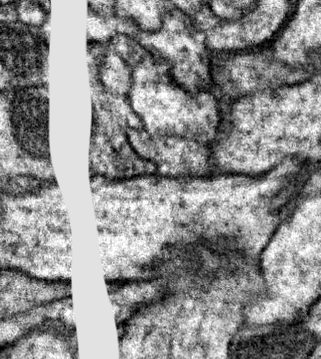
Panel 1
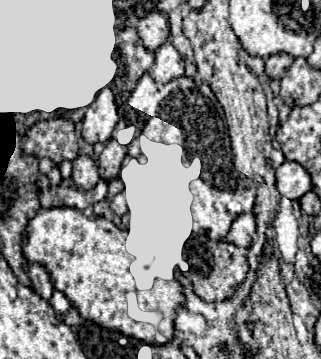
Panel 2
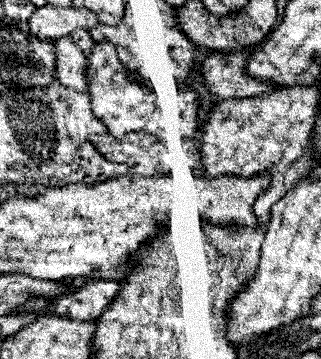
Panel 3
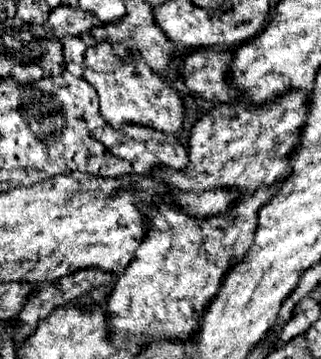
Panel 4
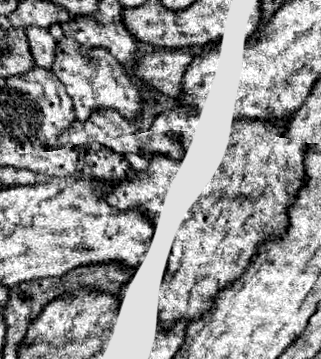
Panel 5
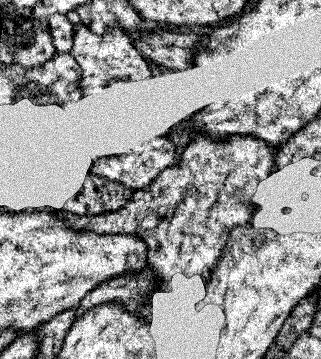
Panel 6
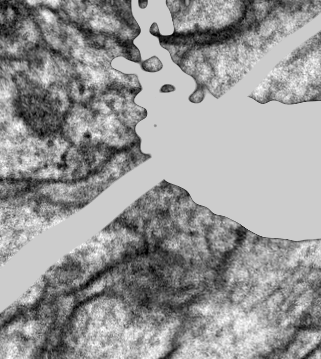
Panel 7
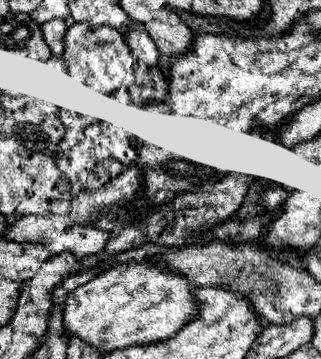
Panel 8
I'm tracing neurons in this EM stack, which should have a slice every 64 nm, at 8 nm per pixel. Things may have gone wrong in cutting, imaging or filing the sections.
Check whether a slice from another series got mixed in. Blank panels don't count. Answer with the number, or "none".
2

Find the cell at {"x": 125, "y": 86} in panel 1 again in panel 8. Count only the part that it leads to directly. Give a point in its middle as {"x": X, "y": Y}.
{"x": 54, "y": 32}

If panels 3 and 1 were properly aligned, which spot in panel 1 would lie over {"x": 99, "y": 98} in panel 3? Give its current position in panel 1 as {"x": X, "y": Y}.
{"x": 134, "y": 94}

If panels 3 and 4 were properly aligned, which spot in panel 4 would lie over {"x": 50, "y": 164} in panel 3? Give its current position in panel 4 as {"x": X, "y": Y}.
{"x": 60, "y": 151}

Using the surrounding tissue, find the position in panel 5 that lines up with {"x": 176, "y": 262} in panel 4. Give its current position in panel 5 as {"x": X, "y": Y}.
{"x": 204, "y": 262}

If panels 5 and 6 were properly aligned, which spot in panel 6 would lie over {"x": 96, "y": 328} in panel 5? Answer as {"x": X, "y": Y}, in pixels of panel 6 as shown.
{"x": 111, "y": 352}

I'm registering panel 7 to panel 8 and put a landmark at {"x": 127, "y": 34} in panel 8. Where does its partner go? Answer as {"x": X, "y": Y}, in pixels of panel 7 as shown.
{"x": 125, "y": 44}

